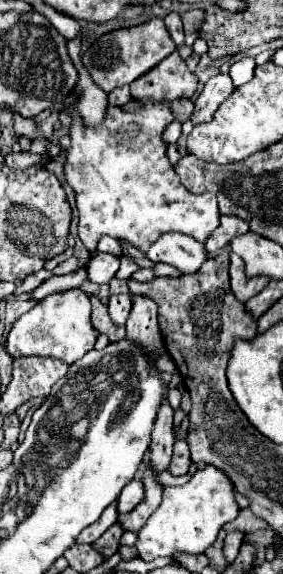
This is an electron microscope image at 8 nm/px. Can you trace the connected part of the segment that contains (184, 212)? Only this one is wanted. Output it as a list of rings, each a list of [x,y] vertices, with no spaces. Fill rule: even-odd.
[[[143,100],[145,108],[139,112],[127,112],[121,108],[109,108],[103,124],[99,128],[87,128],[79,114],[73,112],[73,126],[71,126],[71,148],[67,150],[67,164],[65,176],[67,182],[73,186],[77,194],[77,208],[79,208],[79,238],[87,246],[89,252],[95,250],[101,236],[125,238],[127,242],[135,244],[139,250],[149,250],[149,246],[163,234],[163,232],[181,232],[193,236],[199,242],[217,228],[219,210],[213,192],[205,192],[201,196],[191,194],[177,178],[173,166],[169,164],[165,150],[167,144],[163,142],[161,134],[169,122],[173,122],[169,104],[159,104],[153,100]]]

